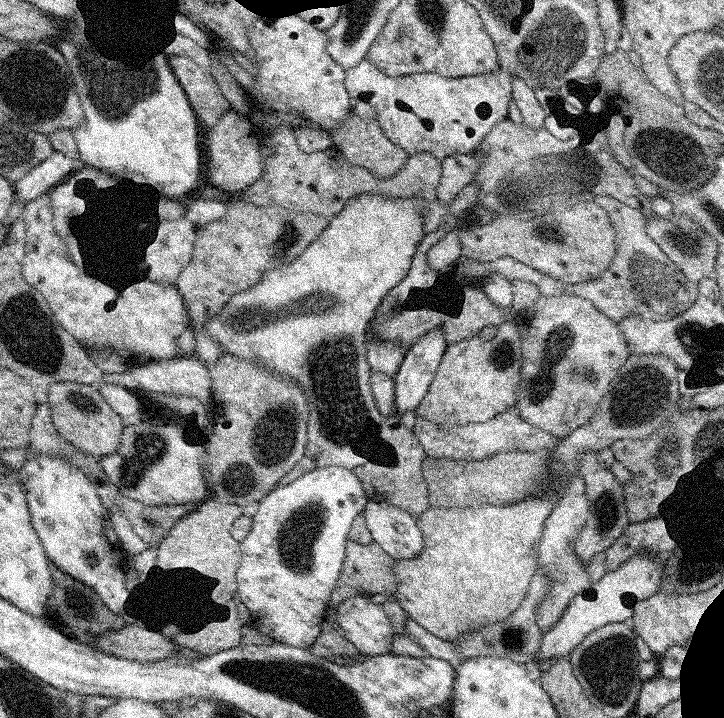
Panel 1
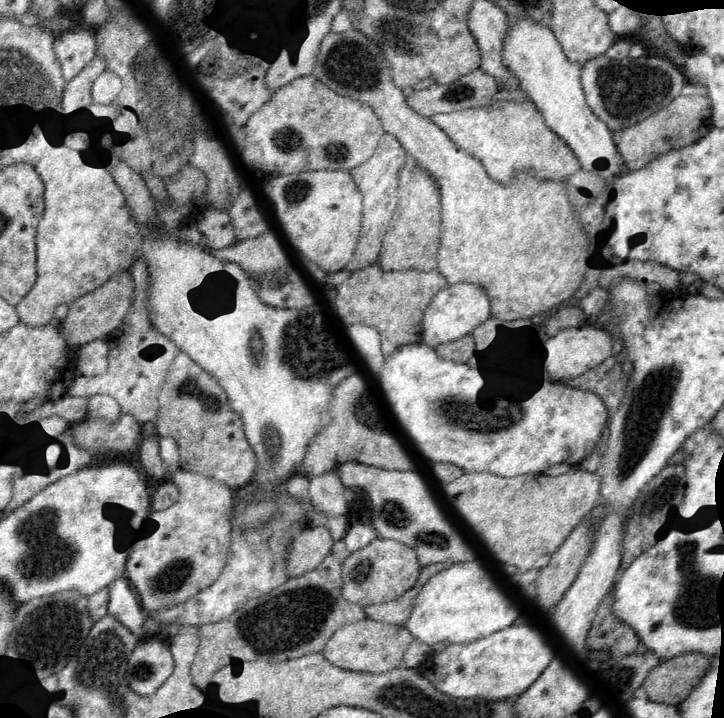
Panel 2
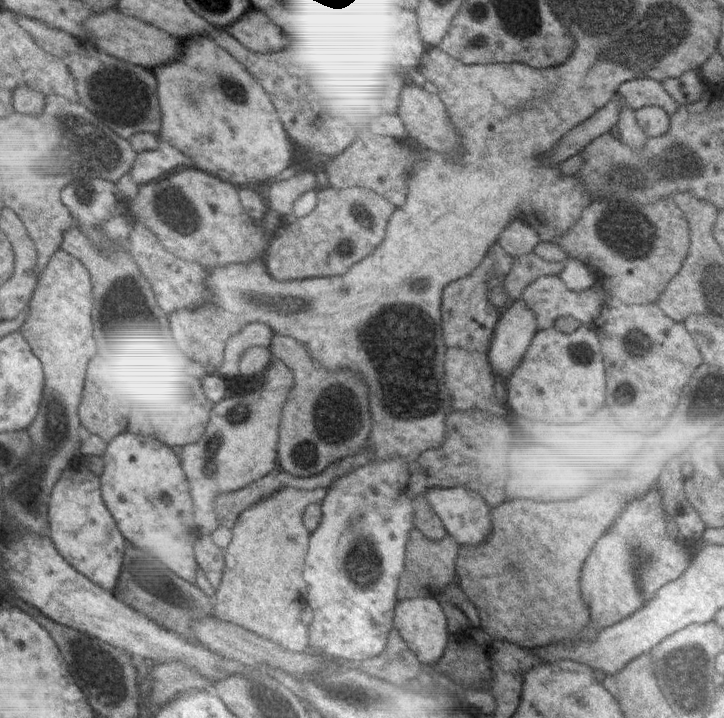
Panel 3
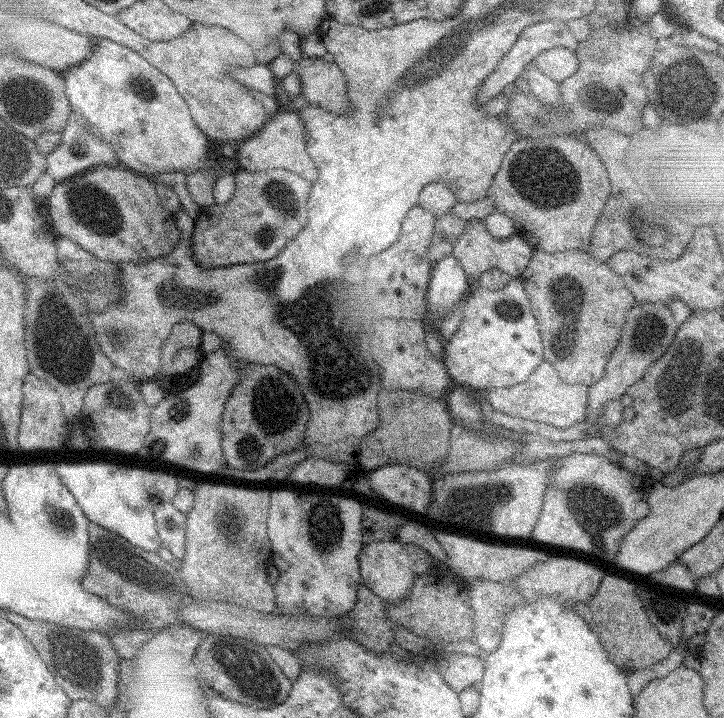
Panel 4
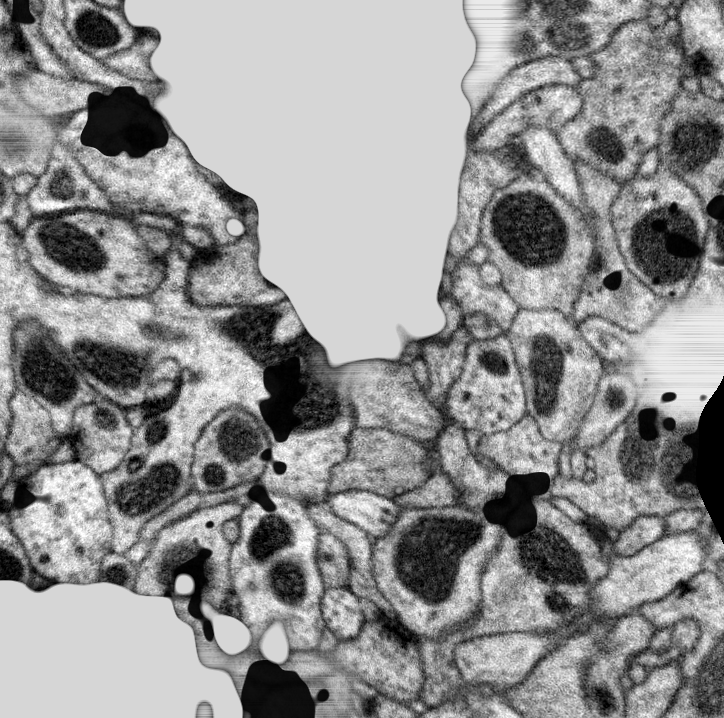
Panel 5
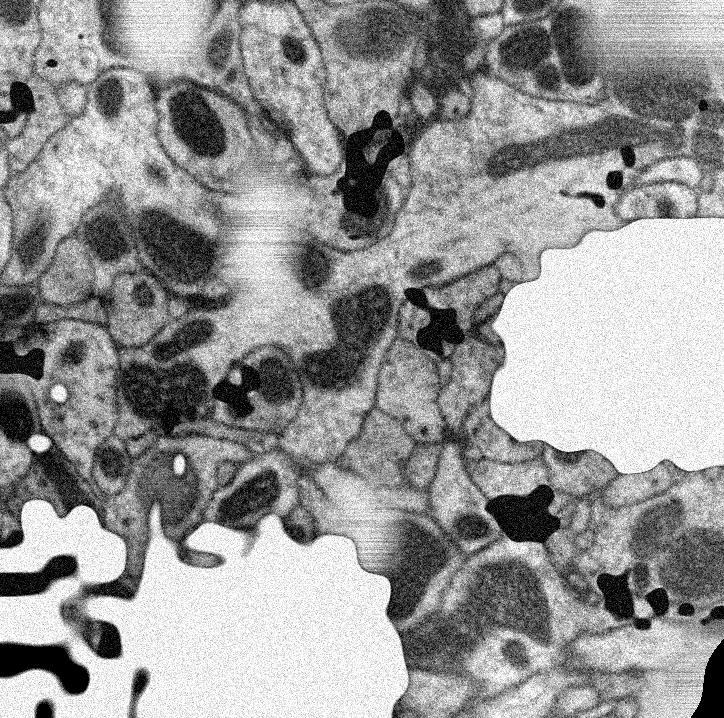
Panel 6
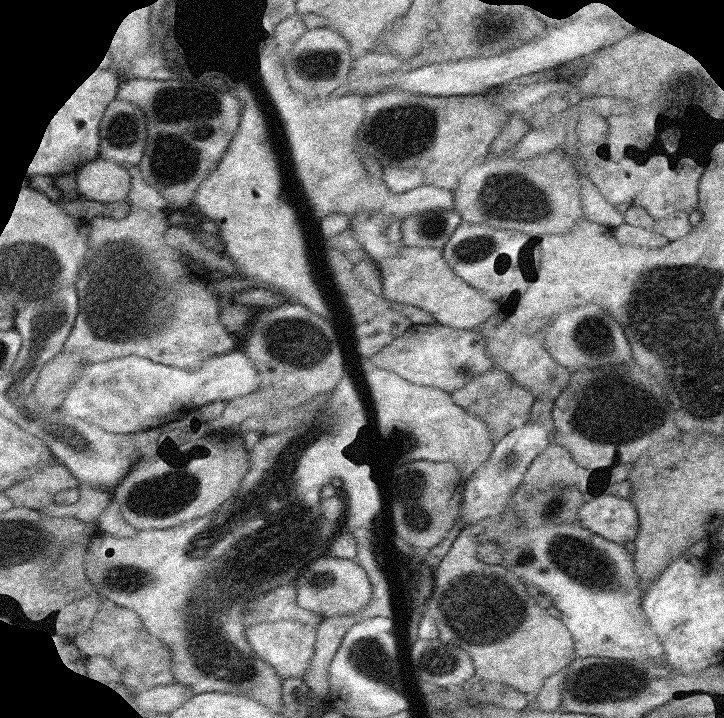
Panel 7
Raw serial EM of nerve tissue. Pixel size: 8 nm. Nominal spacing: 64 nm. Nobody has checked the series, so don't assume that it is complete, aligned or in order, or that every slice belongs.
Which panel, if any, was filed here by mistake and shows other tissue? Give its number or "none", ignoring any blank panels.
none

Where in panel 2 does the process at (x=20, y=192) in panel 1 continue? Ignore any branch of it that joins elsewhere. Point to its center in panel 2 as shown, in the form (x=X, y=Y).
(x=123, y=602)

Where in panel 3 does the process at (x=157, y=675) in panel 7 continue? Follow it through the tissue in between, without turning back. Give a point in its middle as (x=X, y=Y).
(x=14, y=297)

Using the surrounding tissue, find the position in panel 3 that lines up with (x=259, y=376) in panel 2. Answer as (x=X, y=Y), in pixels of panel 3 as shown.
(x=374, y=290)

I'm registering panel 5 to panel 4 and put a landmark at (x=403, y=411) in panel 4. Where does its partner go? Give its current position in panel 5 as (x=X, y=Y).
(x=383, y=445)

